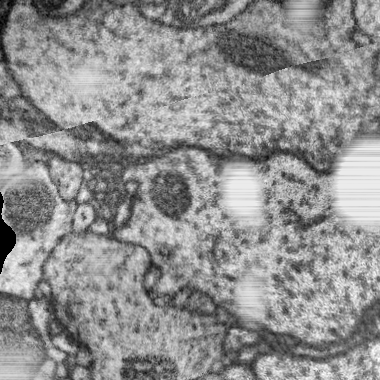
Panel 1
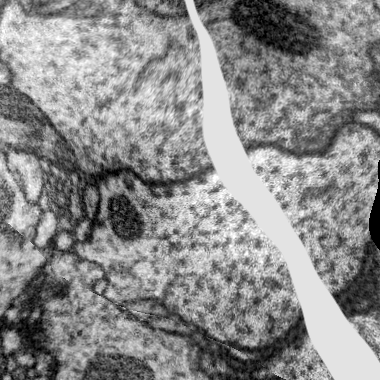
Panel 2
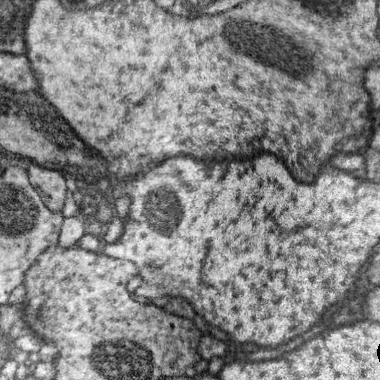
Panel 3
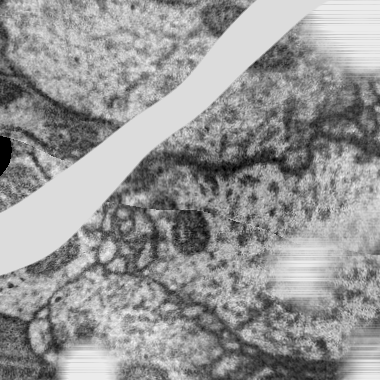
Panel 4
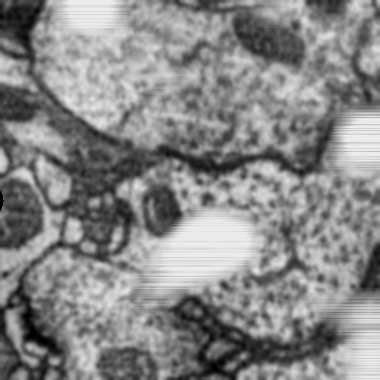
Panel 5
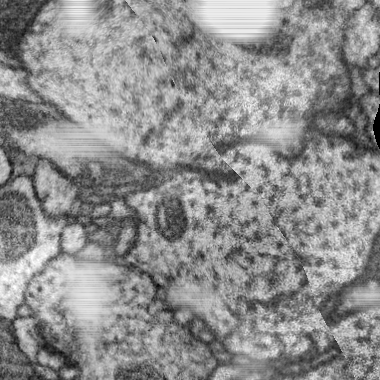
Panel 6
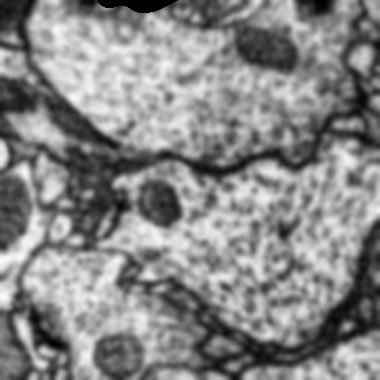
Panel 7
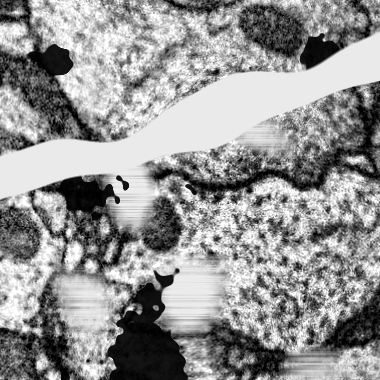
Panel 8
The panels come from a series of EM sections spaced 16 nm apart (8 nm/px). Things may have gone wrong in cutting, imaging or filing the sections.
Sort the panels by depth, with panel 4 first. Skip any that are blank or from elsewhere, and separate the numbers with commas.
4, 6, 5, 7, 1, 3, 8, 2

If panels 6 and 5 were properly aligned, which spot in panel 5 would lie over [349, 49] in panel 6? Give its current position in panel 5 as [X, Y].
[360, 59]

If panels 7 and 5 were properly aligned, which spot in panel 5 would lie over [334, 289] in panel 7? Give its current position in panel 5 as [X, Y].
[338, 292]

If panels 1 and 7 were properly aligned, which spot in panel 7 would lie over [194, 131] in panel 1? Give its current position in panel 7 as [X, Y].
[176, 144]

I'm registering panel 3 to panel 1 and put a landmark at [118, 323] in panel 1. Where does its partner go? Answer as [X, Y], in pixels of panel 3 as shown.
[91, 314]

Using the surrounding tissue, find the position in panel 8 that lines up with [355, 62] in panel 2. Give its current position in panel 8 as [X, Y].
[343, 97]

